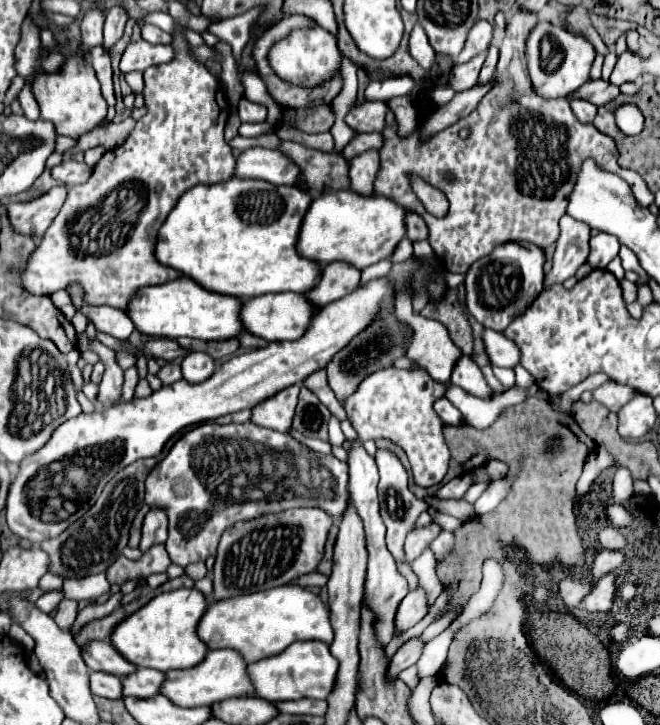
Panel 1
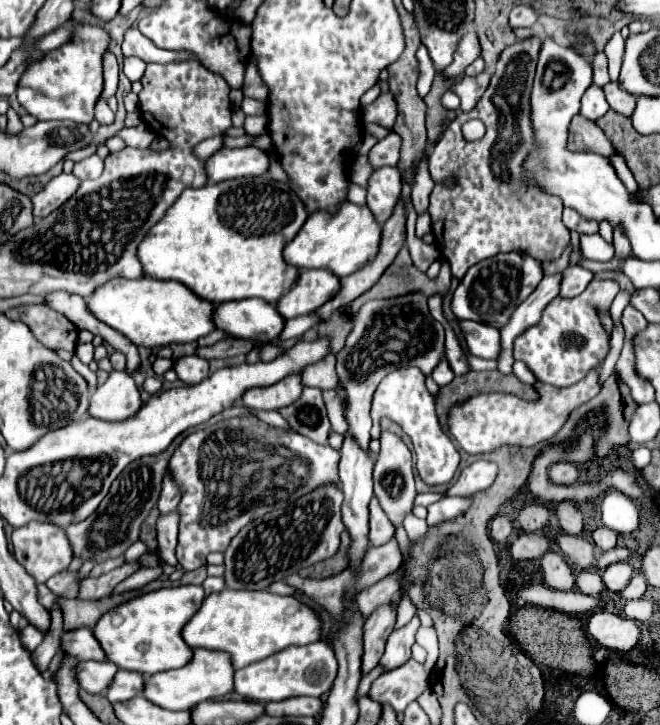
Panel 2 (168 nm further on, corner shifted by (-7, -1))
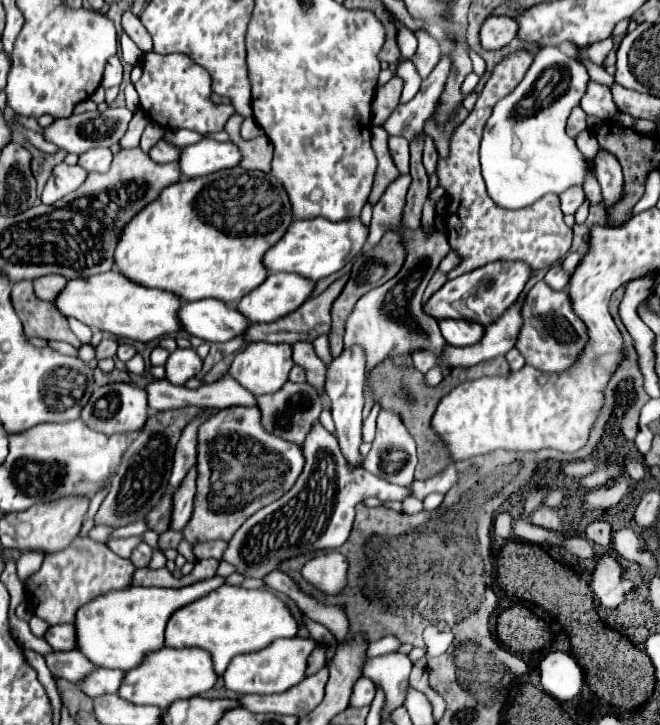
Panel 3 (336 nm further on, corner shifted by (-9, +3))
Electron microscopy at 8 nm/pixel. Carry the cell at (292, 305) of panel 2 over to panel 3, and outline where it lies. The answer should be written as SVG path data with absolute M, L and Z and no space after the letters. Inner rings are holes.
M269 274L255 290L237 302L237 310L249 324L275 322L303 304L315 288L315 282L295 274Z

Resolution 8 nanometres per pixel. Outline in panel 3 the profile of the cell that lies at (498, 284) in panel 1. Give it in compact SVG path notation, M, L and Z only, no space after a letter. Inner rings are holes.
M491 262L483 268L475 268L475 272L467 272L455 280L445 282L427 302L423 302L423 312L435 320L455 318L487 326L517 300L529 276L531 268L521 262Z

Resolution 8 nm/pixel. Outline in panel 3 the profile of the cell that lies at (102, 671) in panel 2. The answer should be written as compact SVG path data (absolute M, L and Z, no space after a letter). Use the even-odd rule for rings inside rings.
M67 650L67 652L49 652L43 656L51 674L57 678L65 678L69 682L77 682L87 672L93 672L95 666L87 664L87 658L77 652L77 650Z

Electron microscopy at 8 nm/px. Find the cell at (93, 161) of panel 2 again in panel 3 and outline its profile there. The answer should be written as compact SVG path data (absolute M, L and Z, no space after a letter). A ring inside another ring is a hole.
M91 148L79 156L79 164L87 172L107 172L113 160L113 152L109 148Z

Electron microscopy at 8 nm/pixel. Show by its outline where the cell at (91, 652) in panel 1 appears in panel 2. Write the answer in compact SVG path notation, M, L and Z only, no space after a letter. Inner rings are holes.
M77 628L63 634L63 650L79 660L105 660L105 652L91 628Z

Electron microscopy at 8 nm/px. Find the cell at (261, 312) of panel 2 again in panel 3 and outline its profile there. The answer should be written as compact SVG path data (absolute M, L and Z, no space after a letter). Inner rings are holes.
M221 300L187 302L177 312L179 328L205 342L227 342L247 330L247 320Z

